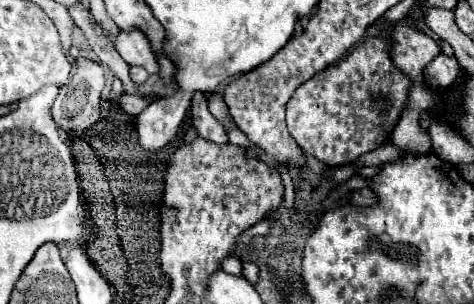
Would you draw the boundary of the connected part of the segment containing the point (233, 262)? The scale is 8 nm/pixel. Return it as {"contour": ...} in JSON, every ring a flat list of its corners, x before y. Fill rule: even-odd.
{"contour":[[228,257,221,262,221,268,226,273,244,277,242,273,242,261,237,257]]}

